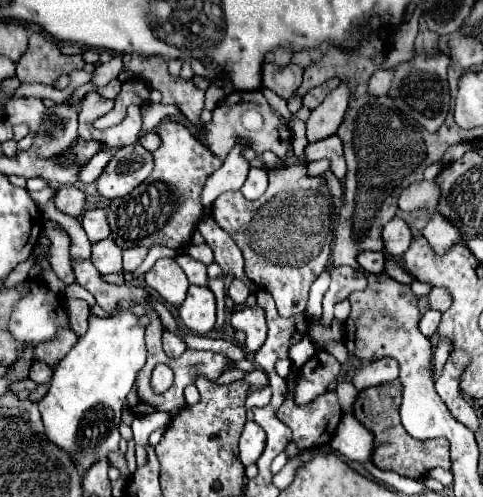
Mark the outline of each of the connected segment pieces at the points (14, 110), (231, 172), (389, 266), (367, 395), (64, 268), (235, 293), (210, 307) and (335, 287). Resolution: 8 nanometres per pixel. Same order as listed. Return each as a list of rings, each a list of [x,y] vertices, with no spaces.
[[[11,98],[5,104],[5,120],[9,120],[11,124],[21,124],[21,122],[29,124],[31,132],[35,132],[33,144],[39,146],[39,154],[43,154],[43,158],[61,154],[63,150],[67,150],[67,146],[71,146],[71,142],[75,142],[75,138],[79,138],[75,106],[61,104],[61,106],[47,108],[41,98]]]
[[[237,144],[229,154],[227,158],[223,160],[221,168],[215,170],[205,188],[203,188],[203,194],[201,194],[201,202],[203,206],[211,206],[219,194],[227,192],[227,190],[239,190],[247,178],[247,172],[249,172],[249,162],[243,158],[241,154],[241,146]]]
[[[385,256],[385,274],[401,284],[411,284],[415,280],[393,256]]]
[[[393,380],[393,382],[371,386],[371,388],[363,390],[363,392],[359,392],[359,396],[357,396],[355,404],[353,404],[355,418],[375,434],[371,462],[381,470],[391,470],[391,472],[397,472],[401,476],[415,478],[415,480],[425,476],[431,468],[437,468],[437,466],[441,466],[445,470],[451,470],[449,446],[447,446],[445,438],[439,438],[439,440],[415,440],[403,430],[401,420],[399,420],[401,394],[403,394],[401,382]]]
[[[45,220],[43,224],[43,234],[51,240],[49,246],[39,246],[39,254],[51,264],[53,272],[57,274],[59,280],[63,280],[65,284],[73,284],[75,282],[75,274],[71,270],[71,256],[69,256],[69,246],[71,240],[67,236],[67,232],[51,220]]]
[[[233,278],[233,282],[229,284],[229,296],[233,298],[235,304],[243,304],[249,296],[249,286],[245,280],[239,280],[239,278]]]
[[[189,286],[187,298],[179,306],[183,324],[193,334],[207,334],[215,328],[215,296],[209,288]]]
[[[339,266],[331,270],[331,288],[325,292],[323,298],[323,322],[333,320],[333,306],[347,298],[347,294],[355,290],[365,290],[367,278],[363,270],[355,270],[351,266]]]

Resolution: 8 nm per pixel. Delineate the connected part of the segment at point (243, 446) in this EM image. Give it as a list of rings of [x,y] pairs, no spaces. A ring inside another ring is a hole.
[[[249,420],[239,440],[239,458],[243,466],[255,464],[263,454],[263,448],[265,448],[265,434],[253,420]]]

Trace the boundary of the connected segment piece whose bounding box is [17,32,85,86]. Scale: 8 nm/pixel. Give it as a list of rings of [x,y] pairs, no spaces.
[[[33,32],[27,52],[17,62],[17,78],[53,86],[61,74],[81,70],[83,66],[83,56],[65,56],[49,34]]]

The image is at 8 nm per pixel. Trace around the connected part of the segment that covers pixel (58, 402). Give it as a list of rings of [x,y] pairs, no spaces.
[[[131,310],[109,318],[89,314],[87,332],[59,362],[51,388],[39,402],[47,436],[75,458],[81,474],[99,458],[119,450],[121,408],[147,356],[143,334],[145,328],[139,326],[139,318]]]

